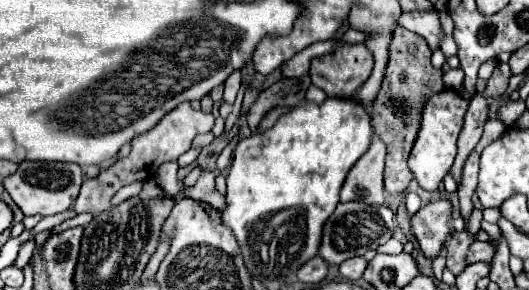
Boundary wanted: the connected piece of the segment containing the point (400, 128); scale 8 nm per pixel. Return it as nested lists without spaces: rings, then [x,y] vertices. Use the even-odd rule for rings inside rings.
[[[400,25],[394,29],[394,37],[390,43],[390,61],[386,67],[382,89],[378,93],[378,119],[372,119],[374,133],[388,147],[386,171],[384,171],[386,193],[402,193],[408,187],[408,183],[414,179],[412,171],[406,165],[406,159],[410,155],[416,133],[420,129],[420,109],[422,109],[426,95],[438,93],[444,89],[442,71],[432,67],[430,55],[432,55],[432,51],[424,37],[404,29]]]

